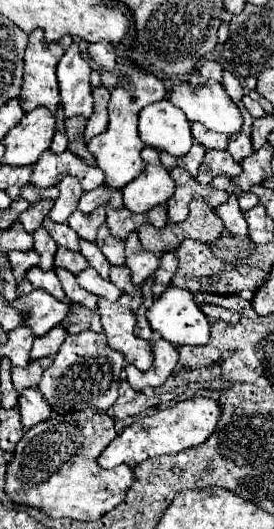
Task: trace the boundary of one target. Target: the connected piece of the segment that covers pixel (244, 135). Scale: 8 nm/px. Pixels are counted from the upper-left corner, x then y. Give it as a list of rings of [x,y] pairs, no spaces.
[[[239,103],[237,107],[241,109],[241,115],[243,115],[243,127],[241,127],[239,133],[235,133],[235,135],[231,137],[227,151],[231,153],[231,157],[233,157],[235,161],[241,163],[247,155],[253,153],[253,145],[251,145],[251,128],[254,118],[251,117],[251,113],[243,107],[243,103]]]

